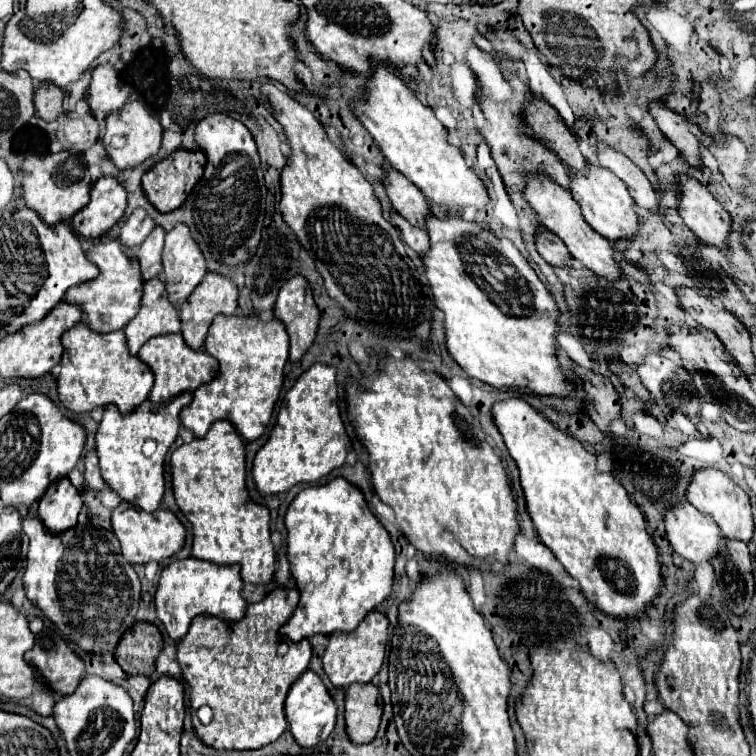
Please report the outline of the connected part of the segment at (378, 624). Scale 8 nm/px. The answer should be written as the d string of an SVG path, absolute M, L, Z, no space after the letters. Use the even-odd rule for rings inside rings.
M368 612L366 618L352 632L334 632L328 638L328 646L322 656L324 672L330 678L330 682L342 690L356 682L360 682L360 684L372 682L372 678L378 674L378 670L382 668L382 662L384 662L386 640L388 640L386 632L388 632L388 620L380 612Z

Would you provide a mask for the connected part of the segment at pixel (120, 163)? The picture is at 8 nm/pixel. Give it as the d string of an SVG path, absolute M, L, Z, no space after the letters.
M132 96L132 100L126 102L120 112L110 114L106 118L106 134L102 136L102 144L108 158L114 162L118 170L126 170L126 166L128 168L140 166L144 160L148 160L160 150L160 142L162 142L162 126L158 118L150 112L148 104L138 96Z

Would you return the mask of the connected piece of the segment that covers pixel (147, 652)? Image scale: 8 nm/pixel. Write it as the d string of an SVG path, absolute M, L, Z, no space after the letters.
M138 622L130 628L114 650L116 662L128 676L154 674L156 656L162 650L162 634L150 622Z

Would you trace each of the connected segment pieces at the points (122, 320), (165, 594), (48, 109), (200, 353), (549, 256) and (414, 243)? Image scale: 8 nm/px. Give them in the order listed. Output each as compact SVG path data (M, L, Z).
M102 238L100 242L94 242L86 248L88 260L92 260L98 266L98 276L94 280L88 280L84 284L78 284L76 288L68 288L68 294L64 296L64 302L76 304L86 314L82 322L94 330L94 332L114 332L122 330L140 310L140 294L142 294L142 278L138 262L120 246L118 240Z
M196 558L172 560L162 570L154 604L156 604L156 614L164 624L168 636L176 642L186 636L196 616L206 614L206 616L220 618L224 622L236 622L244 618L244 612L248 606L242 598L242 580L240 580L238 566L218 566Z
M40 84L34 92L34 106L36 106L36 114L46 120L46 122L54 122L62 112L62 102L64 102L64 90L52 86L52 84Z
M180 334L154 336L144 344L144 348L140 348L138 358L144 360L144 364L148 364L154 374L154 386L148 396L148 400L154 404L162 404L182 392L194 392L200 384L206 384L218 372L218 360L206 354L204 350L188 348Z
M548 230L536 232L534 242L536 242L538 254L540 254L548 264L552 264L552 266L564 266L564 260L566 260L566 258L572 258L570 252L566 250L564 242L562 242L556 234L552 234L552 232L548 232Z
M392 212L390 216L392 216L392 224L400 230L402 240L404 240L412 250L416 250L418 254L428 252L428 234L426 234L424 228L414 226L414 224L408 224L398 212Z

